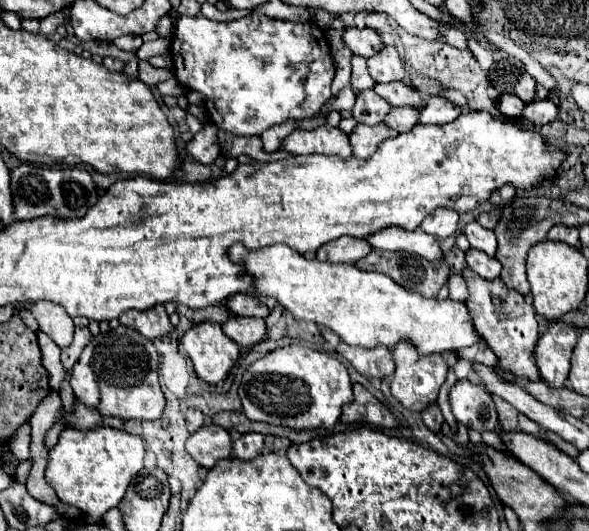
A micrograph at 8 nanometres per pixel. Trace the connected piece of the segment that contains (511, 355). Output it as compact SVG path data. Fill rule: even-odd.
M467 267L463 269L463 277L465 277L467 287L469 287L469 299L465 301L465 305L471 313L475 329L479 331L483 341L491 347L491 351L497 355L499 369L503 369L507 373L513 373L519 379L541 381L539 369L533 361L533 349L535 349L537 339L539 339L539 325L537 325L537 319L535 319L533 305L529 305L523 295L511 293L511 289L507 289L503 285L503 281L499 281L499 279L487 281L487 279L471 273ZM493 297L503 299L503 309L501 311L493 309Z

